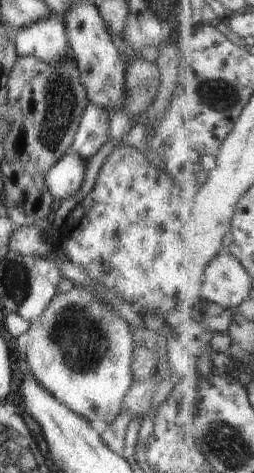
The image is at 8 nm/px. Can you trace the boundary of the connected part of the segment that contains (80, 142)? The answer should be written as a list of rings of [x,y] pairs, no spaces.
[[[93,103],[85,105],[68,150],[84,160],[93,156],[109,140],[109,121],[110,117],[103,107]]]

